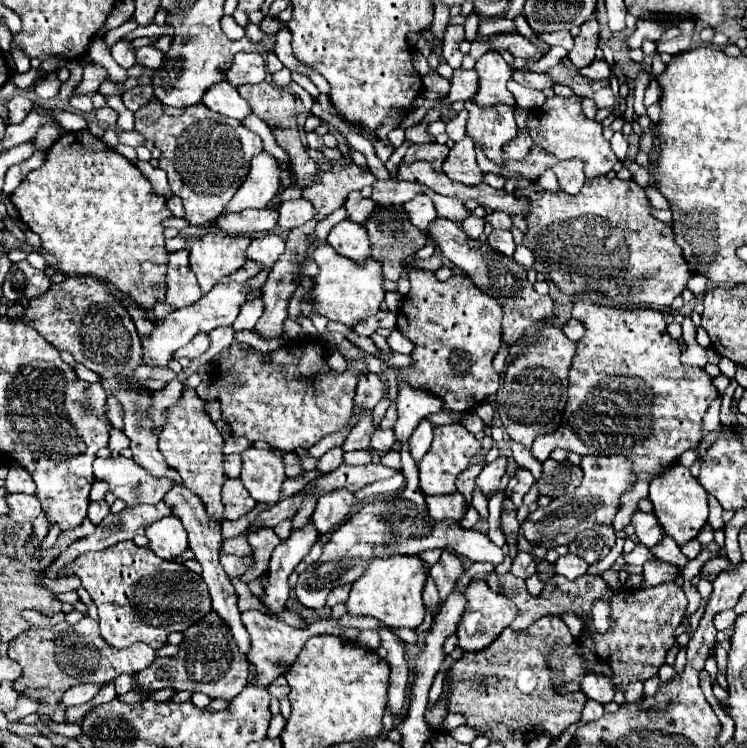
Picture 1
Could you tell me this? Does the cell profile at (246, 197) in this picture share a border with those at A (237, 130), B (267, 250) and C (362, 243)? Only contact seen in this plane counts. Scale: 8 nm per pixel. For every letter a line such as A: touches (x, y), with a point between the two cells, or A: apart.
A: touches (243, 180)
B: apart
C: apart

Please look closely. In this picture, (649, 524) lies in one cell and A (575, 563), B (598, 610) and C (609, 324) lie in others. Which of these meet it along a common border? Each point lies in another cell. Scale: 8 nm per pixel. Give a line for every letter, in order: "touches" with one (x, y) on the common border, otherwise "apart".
A: apart
B: apart
C: touches (632, 515)

